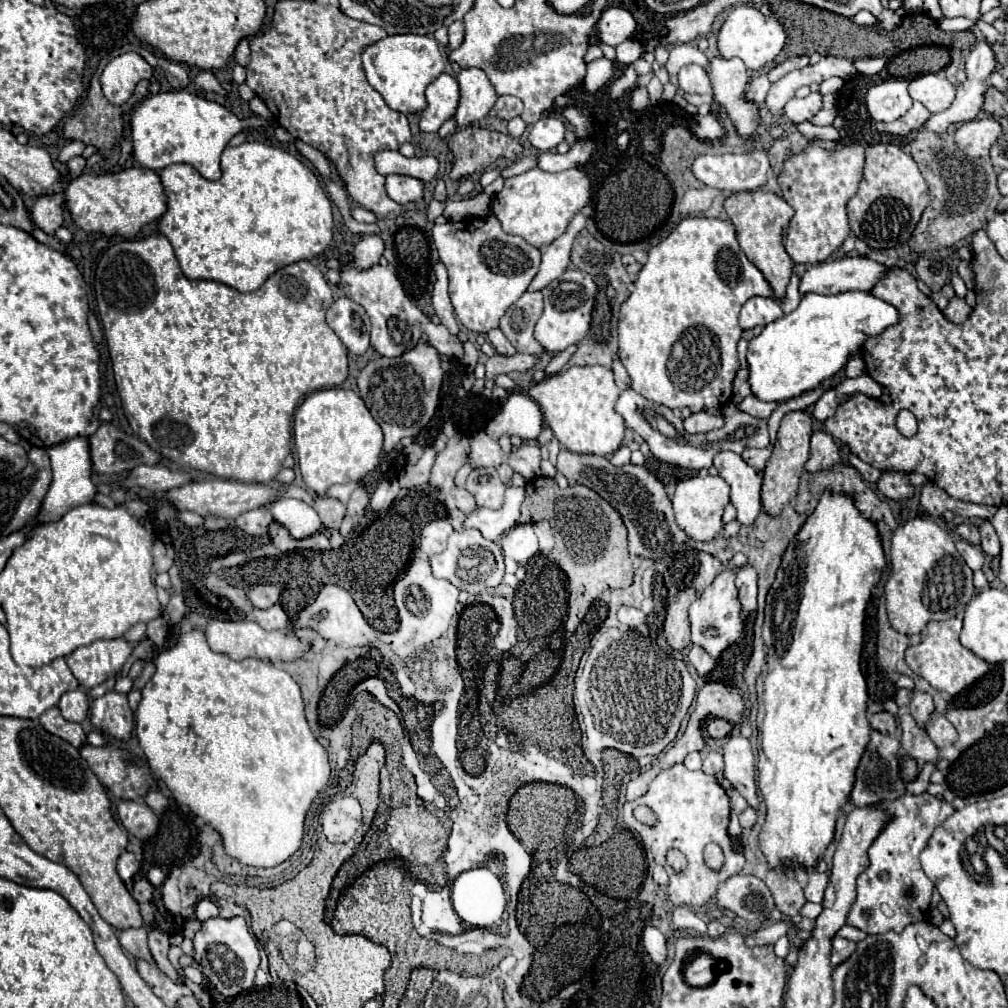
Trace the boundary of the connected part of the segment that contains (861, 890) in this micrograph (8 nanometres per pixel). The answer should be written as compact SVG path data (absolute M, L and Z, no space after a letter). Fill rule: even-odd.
M929 793L903 795L877 809L885 811L889 821L867 851L869 867L857 879L857 901L849 911L847 925L865 933L887 933L889 929L901 933L909 923L927 919L933 883L921 869L919 853L927 847L931 833L945 821L945 817L955 813L955 809L951 803Z

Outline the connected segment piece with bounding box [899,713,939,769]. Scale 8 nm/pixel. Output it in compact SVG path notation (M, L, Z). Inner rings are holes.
M909 713L899 715L899 723L903 729L901 735L901 753L909 759L917 761L917 767L921 769L925 763L937 763L939 761L939 749L929 739L929 735L917 727L915 719Z

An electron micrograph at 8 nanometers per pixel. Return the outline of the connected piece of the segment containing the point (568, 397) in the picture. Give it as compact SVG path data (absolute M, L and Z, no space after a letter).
M601 365L571 367L563 373L549 375L529 387L529 397L535 399L545 415L545 423L553 429L563 447L575 453L611 455L621 447L625 435L625 421L615 411L619 387L613 381L613 371Z

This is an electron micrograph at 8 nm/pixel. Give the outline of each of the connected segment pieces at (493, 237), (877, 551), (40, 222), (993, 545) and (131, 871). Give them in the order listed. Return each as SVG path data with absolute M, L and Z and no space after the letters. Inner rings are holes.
M495 215L435 225L433 239L439 259L449 273L449 297L455 317L475 333L499 327L499 319L527 291L541 263L541 251L523 241L523 237L503 233Z
M829 489L823 491L819 505L815 511L807 517L799 533L789 541L781 565L777 569L777 577L767 593L767 607L765 607L765 623L763 623L763 641L767 649L767 669L757 677L757 695L759 701L763 701L765 717L761 725L761 759L759 759L759 789L763 793L765 805L767 805L767 821L761 831L761 851L765 853L771 867L777 867L781 861L787 861L789 865L797 867L815 867L821 853L827 849L827 845L833 841L835 835L835 821L839 815L839 809L849 801L851 785L855 783L855 769L859 765L859 759L863 755L863 749L869 741L871 725L867 721L867 683L861 673L861 651L863 651L863 621L865 621L865 607L871 599L871 589L881 579L881 569L887 567L881 537L877 531L877 523L871 519L865 519L861 511L855 507L855 499L845 493L833 493Z
M57 193L53 197L39 197L31 209L31 217L35 227L45 231L47 235L55 235L55 231L63 225L63 195Z
M983 521L979 525L979 531L981 531L981 547L987 555L991 557L997 557L999 551L1001 551L1001 545L999 545L999 537L991 525L991 521Z
M129 851L121 853L121 857L119 857L119 861L117 861L117 871L119 871L121 879L123 879L125 883L129 883L129 881L135 877L135 873L139 871L139 863L137 863L135 855L129 853Z

